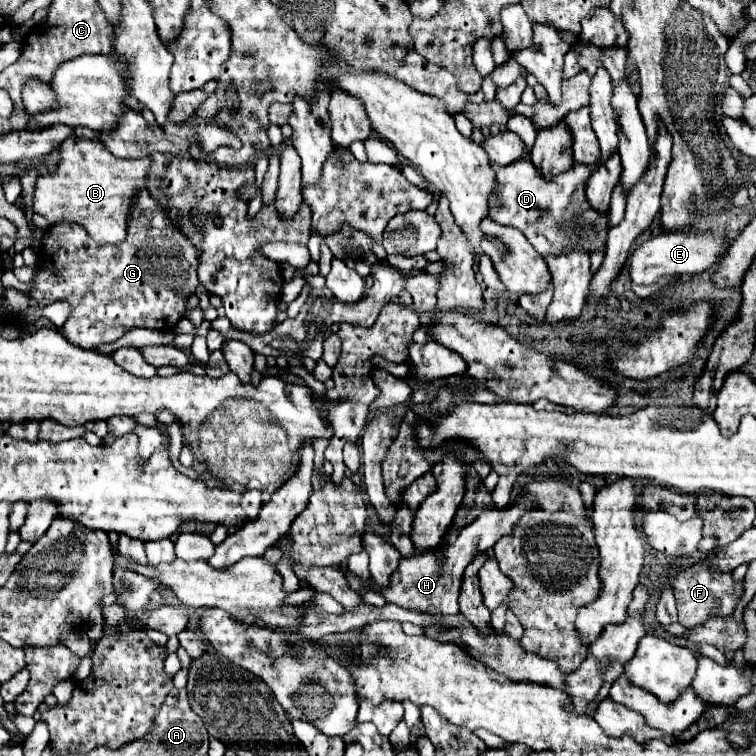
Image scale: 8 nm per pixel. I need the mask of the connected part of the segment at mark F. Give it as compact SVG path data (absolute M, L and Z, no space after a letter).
M703 559L695 565L689 565L685 571L681 571L675 581L673 581L673 593L677 601L677 611L679 611L679 623L683 627L697 627L703 625L707 619L715 615L731 615L737 607L737 603L743 597L743 583L735 581L731 573L723 571L711 571L709 559Z

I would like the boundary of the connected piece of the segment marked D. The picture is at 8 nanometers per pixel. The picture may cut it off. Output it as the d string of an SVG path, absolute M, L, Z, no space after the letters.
M525 159L513 161L513 163L505 165L505 167L493 165L493 171L495 171L495 179L497 179L497 187L499 189L495 189L491 193L491 197L489 197L489 217L493 221L497 221L499 225L517 227L527 237L527 241L535 247L537 253L545 255L551 249L559 249L559 245L563 245L563 237L571 237L571 233L579 233L579 237L583 237L583 245L587 245L587 251L595 251L605 243L607 231L609 231L609 227L607 227L609 219L607 217L599 217L599 213L595 213L587 205L585 191L583 191L583 197L579 197L579 205L575 205L575 209L567 211L567 207L569 207L567 201L571 201L571 193L575 193L575 185L583 185L585 187L585 181L589 179L589 167L587 165L573 165L573 169L569 173L561 173L553 181L545 181L539 173L535 173L531 161L525 161Z

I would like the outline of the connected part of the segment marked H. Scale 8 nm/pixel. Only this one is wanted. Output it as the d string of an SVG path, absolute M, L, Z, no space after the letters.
M519 495L517 501L509 503L507 507L499 509L499 507L485 507L481 511L481 515L469 523L467 527L463 527L463 531L457 533L455 539L451 539L451 545L447 547L447 553L443 553L445 561L443 565L439 565L435 553L421 553L421 555L413 555L413 557L403 557L399 561L399 567L395 569L395 573L389 579L389 585L379 585L373 577L369 577L367 581L363 581L359 575L355 575L353 571L349 571L345 565L339 565L343 577L347 579L349 587L353 591L361 591L361 589L371 589L379 595L385 597L387 603L395 603L399 607L411 609L411 611L419 611L419 613L427 613L427 615L457 615L459 613L459 589L461 589L461 577L463 577L463 569L471 563L471 559L477 553L483 553L487 549L491 549L491 545L495 545L495 541L499 541L499 537L505 537L513 531L513 525L529 511L535 511L537 503L533 495Z

